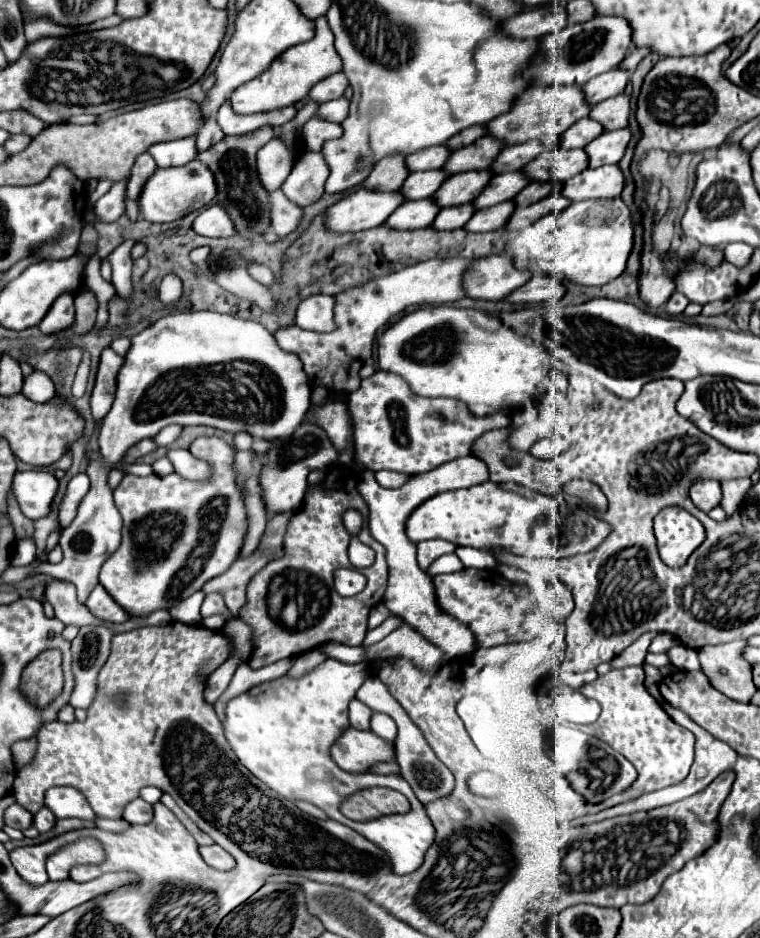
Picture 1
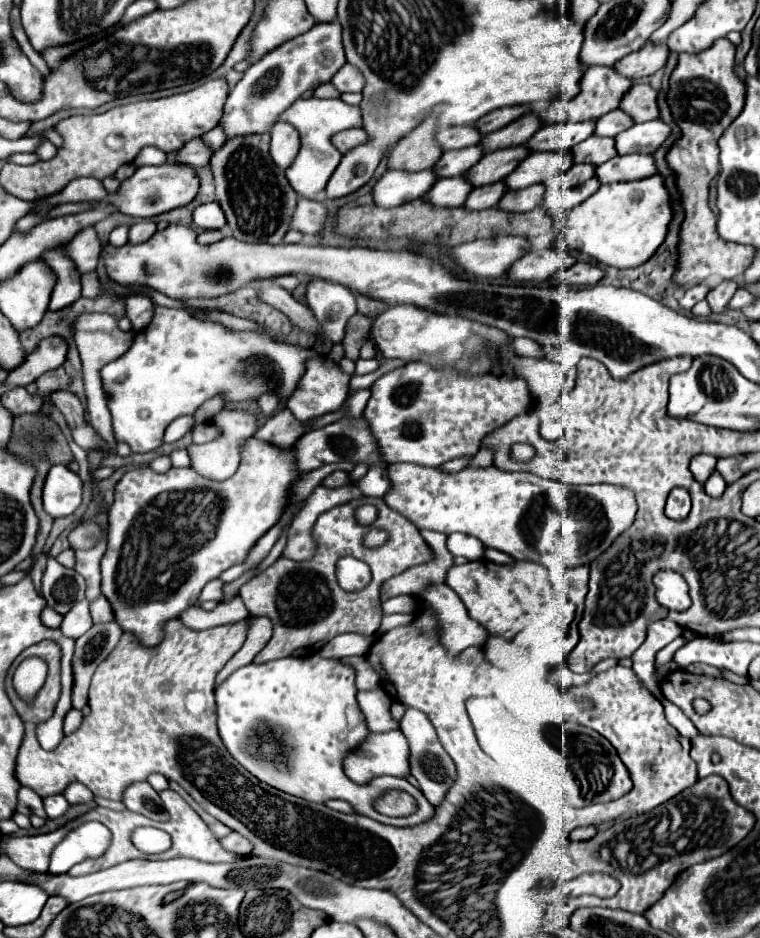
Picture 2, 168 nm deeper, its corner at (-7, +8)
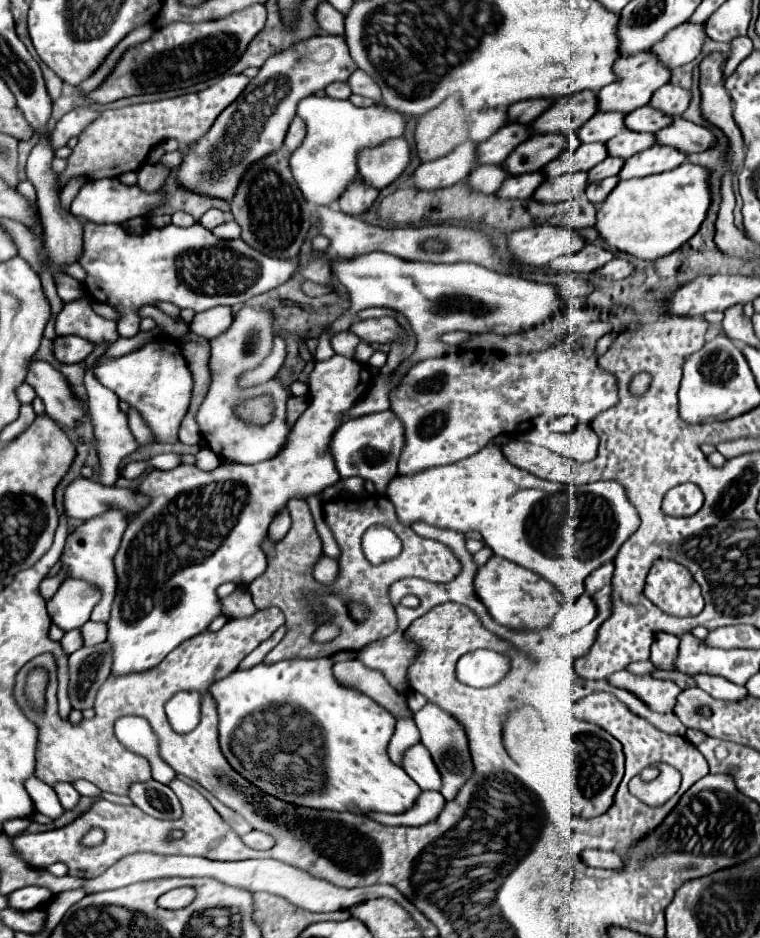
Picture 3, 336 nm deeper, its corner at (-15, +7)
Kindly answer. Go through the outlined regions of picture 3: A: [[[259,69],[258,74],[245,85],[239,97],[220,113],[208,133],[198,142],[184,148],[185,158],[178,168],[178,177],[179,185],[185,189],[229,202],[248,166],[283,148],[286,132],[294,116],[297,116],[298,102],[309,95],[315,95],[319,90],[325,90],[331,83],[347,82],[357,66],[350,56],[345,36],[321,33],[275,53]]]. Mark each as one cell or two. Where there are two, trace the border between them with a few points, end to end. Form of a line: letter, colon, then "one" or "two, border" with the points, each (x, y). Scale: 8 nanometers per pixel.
A: one

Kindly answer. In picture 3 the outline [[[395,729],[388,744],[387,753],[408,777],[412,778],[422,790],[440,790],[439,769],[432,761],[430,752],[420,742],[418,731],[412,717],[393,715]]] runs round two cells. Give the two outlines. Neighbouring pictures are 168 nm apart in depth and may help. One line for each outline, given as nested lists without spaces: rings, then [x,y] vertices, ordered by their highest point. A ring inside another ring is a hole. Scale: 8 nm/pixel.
[[[393,715],[393,717],[395,729],[388,744],[387,753],[392,762],[400,766],[404,750],[420,742],[420,732],[412,717],[401,717],[400,715]]]
[[[421,742],[404,750],[400,768],[412,778],[422,790],[440,790],[441,778],[439,769],[432,761],[430,752]]]

